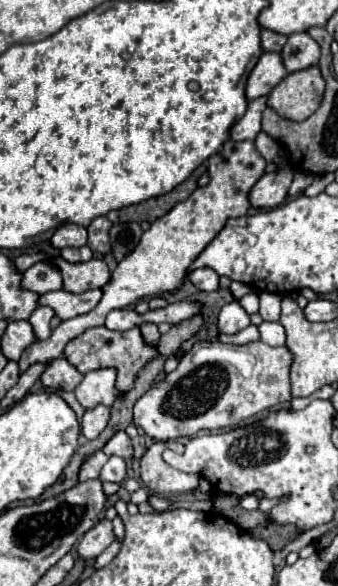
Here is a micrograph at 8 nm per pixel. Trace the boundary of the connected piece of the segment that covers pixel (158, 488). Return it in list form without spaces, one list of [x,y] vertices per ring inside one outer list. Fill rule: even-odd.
[[[177,440],[169,442],[155,442],[145,456],[141,458],[141,480],[145,486],[155,494],[169,494],[169,492],[191,492],[199,484],[197,474],[185,474],[175,468],[171,468],[163,458],[163,450],[183,450],[183,444]]]

